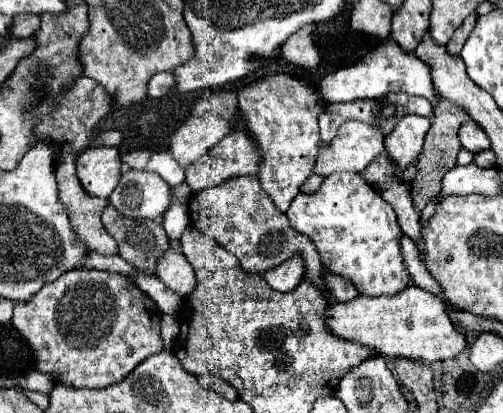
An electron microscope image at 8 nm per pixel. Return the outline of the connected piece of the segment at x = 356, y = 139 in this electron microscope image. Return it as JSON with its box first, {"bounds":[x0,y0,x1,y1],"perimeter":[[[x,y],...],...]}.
{"bounds":[313,121,383,177],"perimeter":[[[345,121],[339,127],[339,135],[335,135],[329,145],[319,143],[313,173],[321,177],[337,171],[359,173],[383,149],[383,135],[377,131],[377,127],[361,121]]]}

